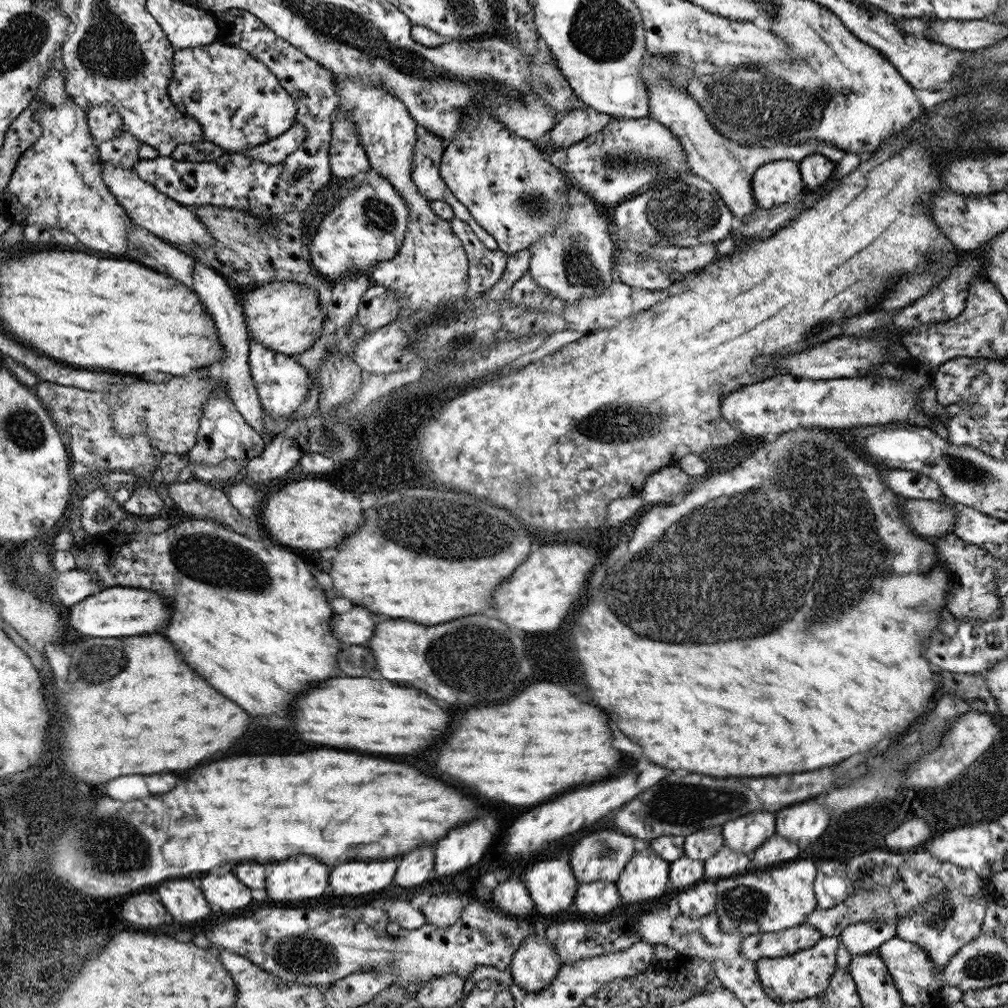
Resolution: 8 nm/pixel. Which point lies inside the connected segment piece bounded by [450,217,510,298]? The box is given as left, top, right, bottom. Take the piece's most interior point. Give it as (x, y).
(485, 265)

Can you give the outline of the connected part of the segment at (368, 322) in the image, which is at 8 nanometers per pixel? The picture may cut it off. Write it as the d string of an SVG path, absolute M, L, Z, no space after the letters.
M375 285L369 287L363 295L357 310L357 318L368 331L386 326L398 318L401 306L396 294L391 293L390 287Z

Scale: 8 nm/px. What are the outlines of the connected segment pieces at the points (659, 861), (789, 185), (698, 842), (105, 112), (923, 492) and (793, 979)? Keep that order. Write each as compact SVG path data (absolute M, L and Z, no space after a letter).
M648 848L634 852L615 882L621 904L638 904L660 898L669 889L669 864Z
M776 159L760 165L751 180L753 197L760 209L790 204L806 192L799 163Z
M722 827L699 828L698 832L685 837L683 849L690 859L706 861L714 856L723 845Z
M85 102L83 106L87 125L89 126L89 133L96 142L112 140L126 129L122 116L113 104L92 105Z
M879 468L879 476L890 490L903 498L938 501L943 492L929 476L916 471Z
M822 937L814 946L791 955L757 960L755 969L759 974L764 992L775 1000L796 1002L811 999L822 994L835 973L835 956L839 937Z

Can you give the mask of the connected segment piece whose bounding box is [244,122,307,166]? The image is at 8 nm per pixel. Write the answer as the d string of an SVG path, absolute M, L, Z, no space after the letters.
M297 122L282 136L255 146L252 149L244 150L244 154L251 159L265 162L267 165L278 166L304 142L306 137L306 127Z

